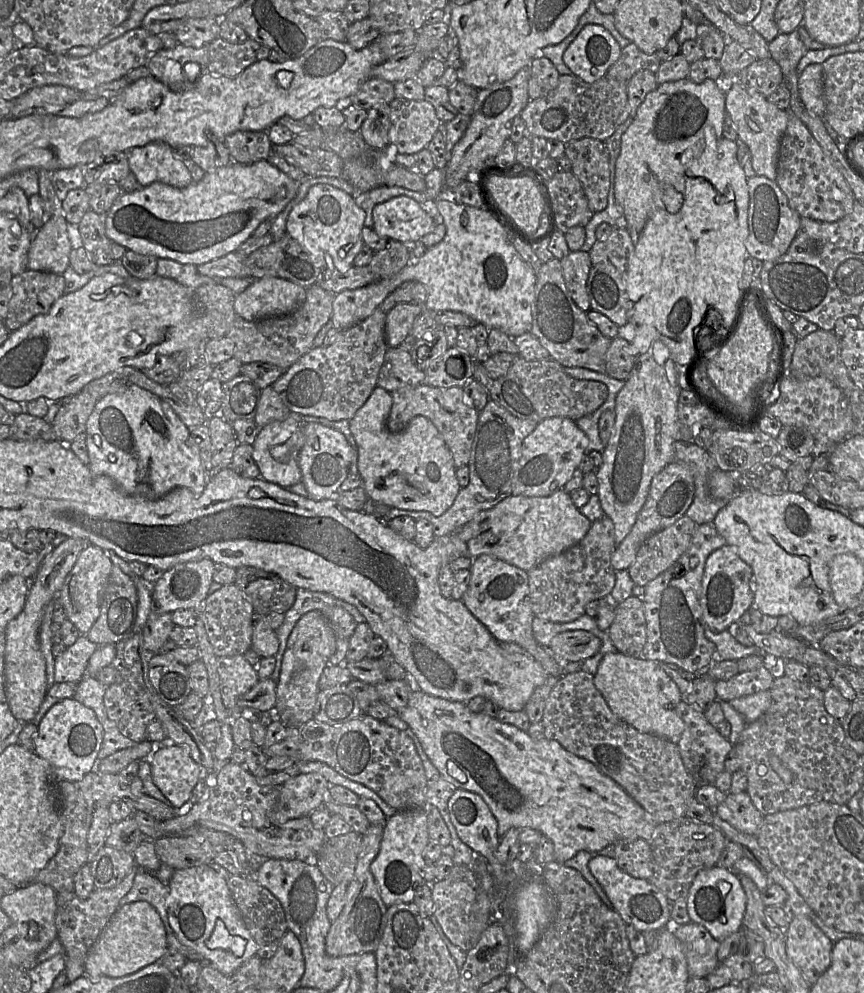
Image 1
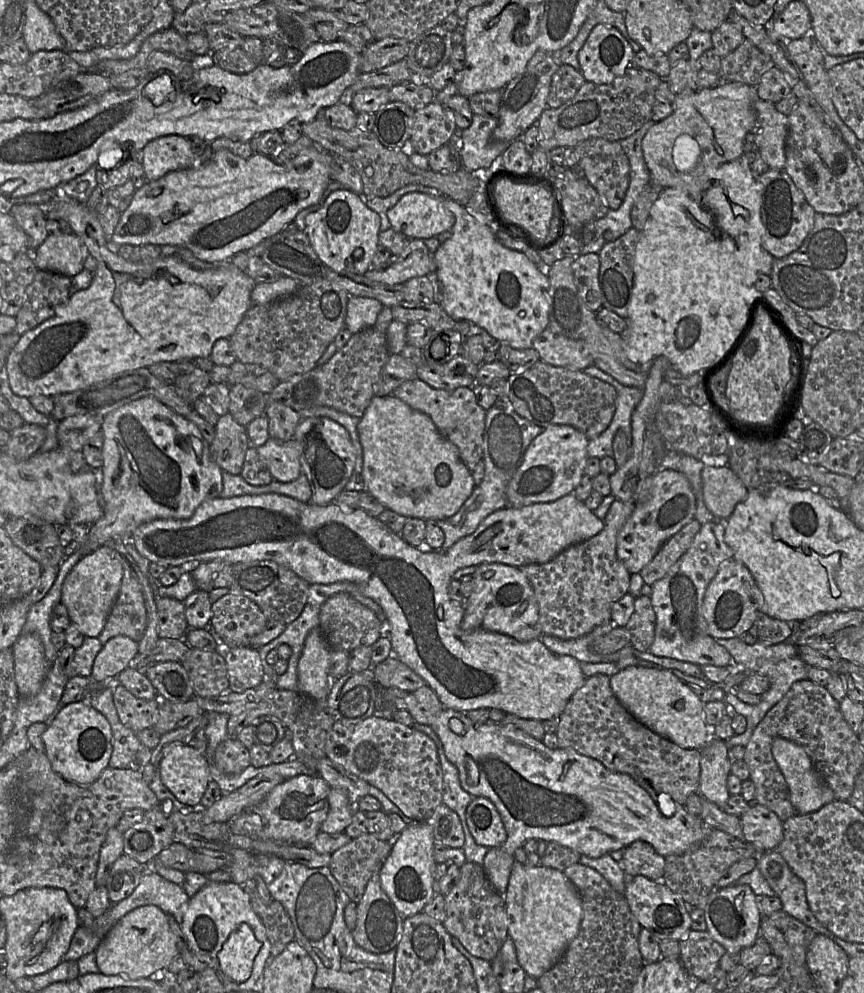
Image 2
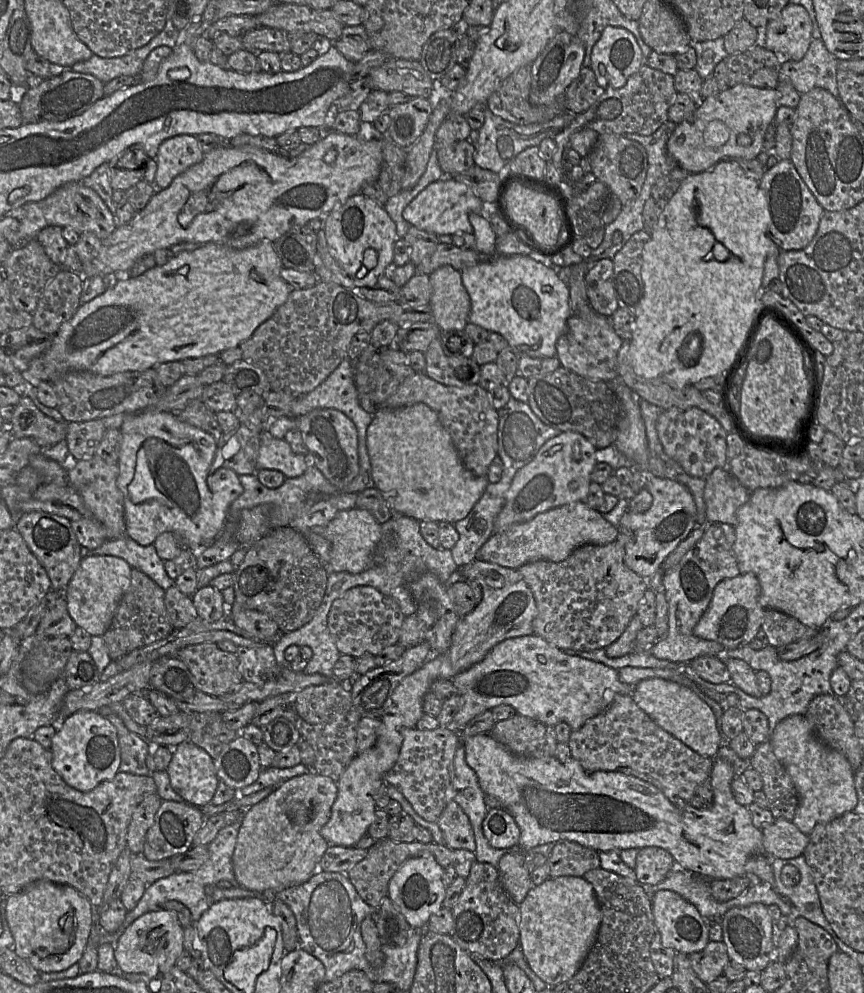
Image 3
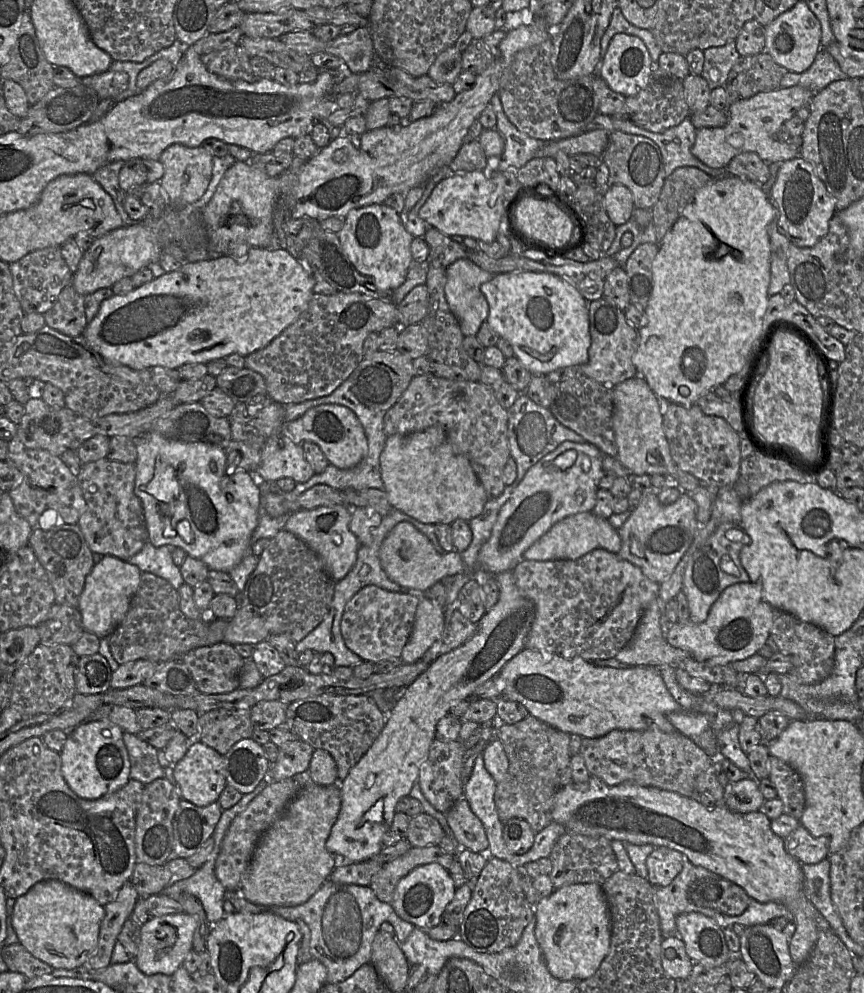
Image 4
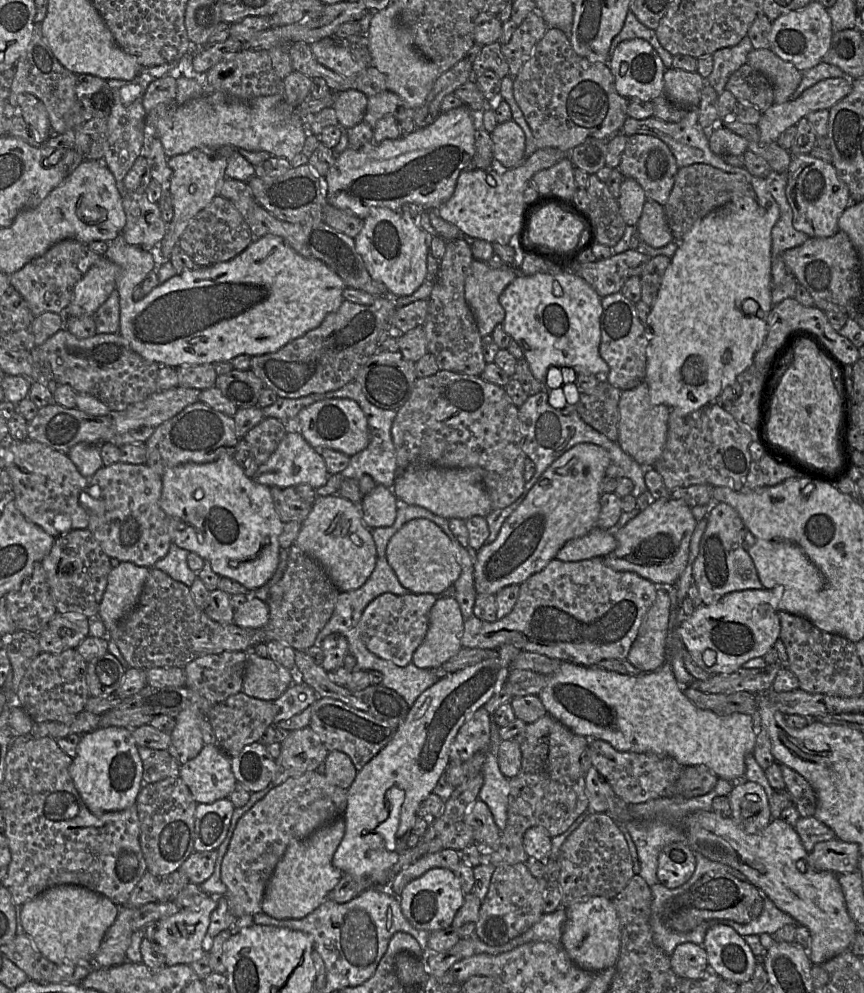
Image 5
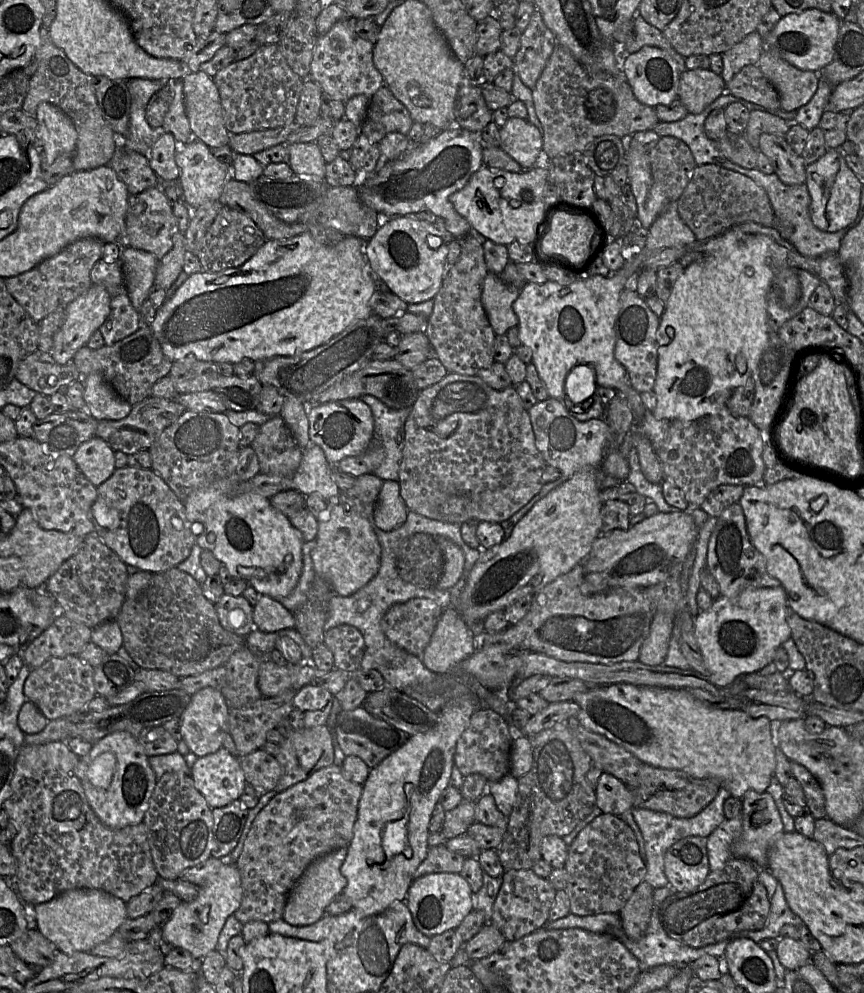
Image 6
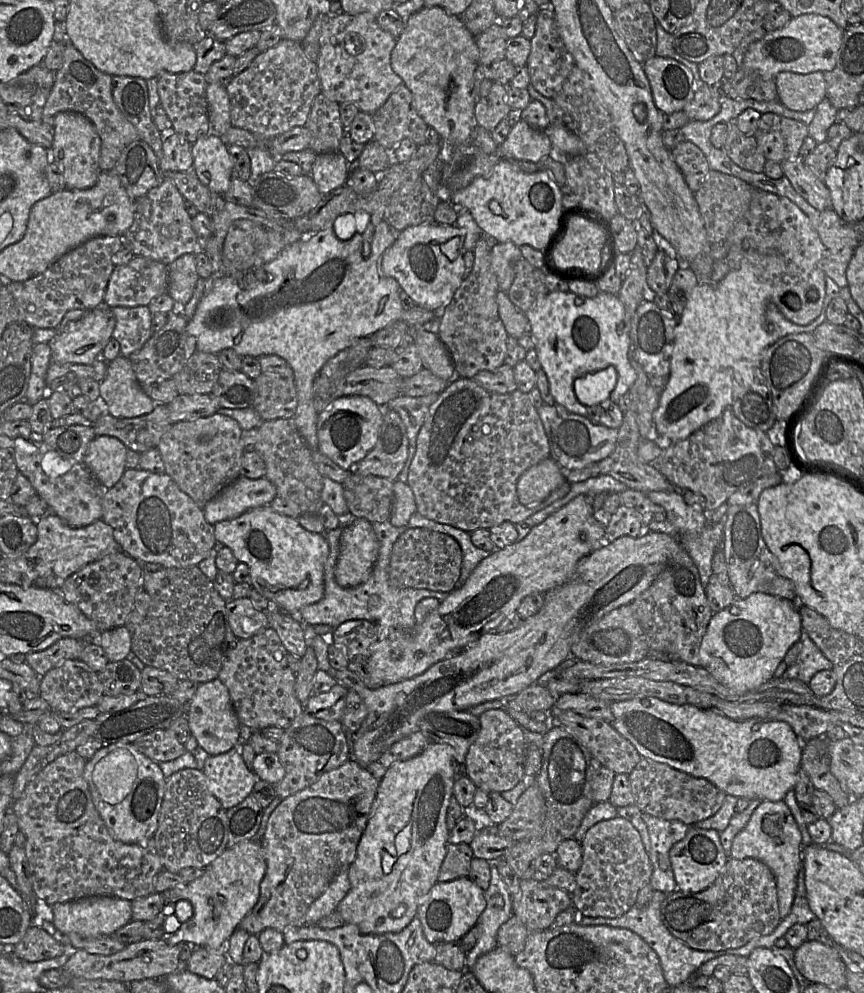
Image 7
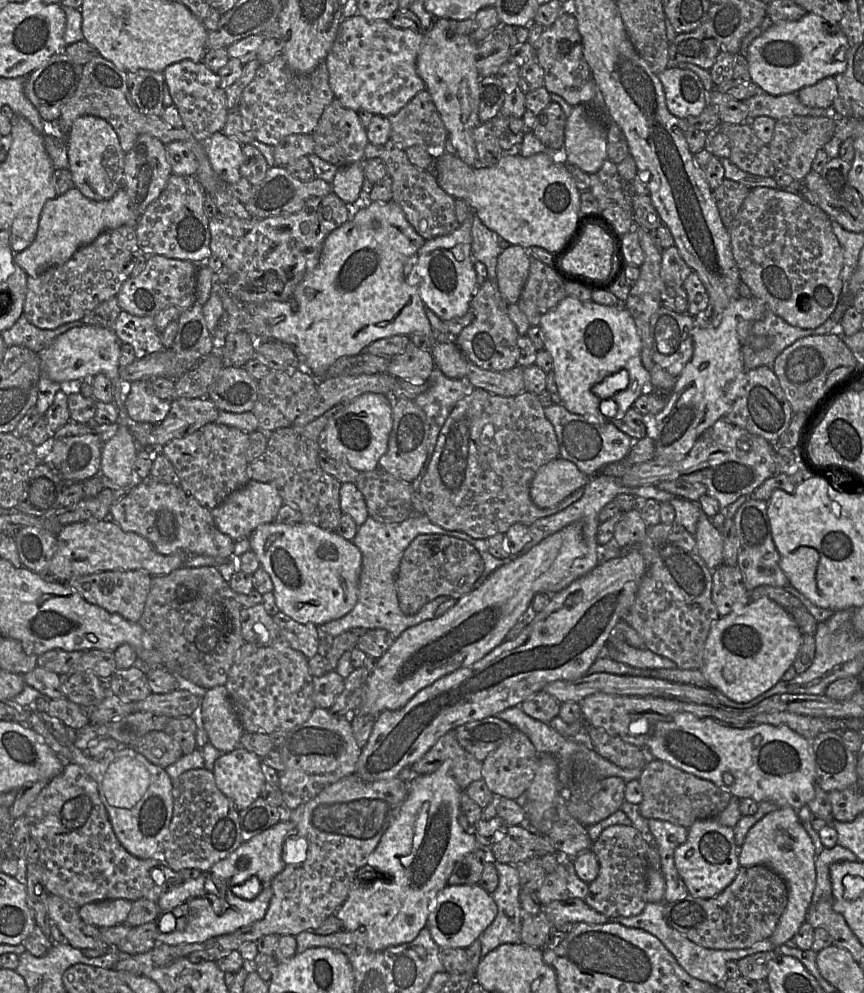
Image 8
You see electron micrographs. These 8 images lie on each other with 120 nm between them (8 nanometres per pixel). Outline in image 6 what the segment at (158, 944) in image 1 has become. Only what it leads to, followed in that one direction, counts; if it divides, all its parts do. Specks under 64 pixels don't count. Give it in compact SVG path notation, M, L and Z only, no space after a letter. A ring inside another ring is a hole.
M222 863L219 871L200 887L198 896L191 902L180 902L179 906L173 911L170 918L160 927L163 940L173 948L185 949L195 958L202 959L211 951L214 951L220 932L226 919L233 915L239 908L243 897L241 877L235 863Z

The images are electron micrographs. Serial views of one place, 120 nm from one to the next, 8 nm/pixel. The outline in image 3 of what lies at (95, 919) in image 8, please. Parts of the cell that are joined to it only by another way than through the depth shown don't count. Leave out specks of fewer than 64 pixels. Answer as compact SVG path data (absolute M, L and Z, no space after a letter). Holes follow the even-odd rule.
M49 880L33 882L19 893L6 897L6 919L14 937L15 953L42 973L60 972L77 964L82 957L91 934L92 905L84 894L67 884Z

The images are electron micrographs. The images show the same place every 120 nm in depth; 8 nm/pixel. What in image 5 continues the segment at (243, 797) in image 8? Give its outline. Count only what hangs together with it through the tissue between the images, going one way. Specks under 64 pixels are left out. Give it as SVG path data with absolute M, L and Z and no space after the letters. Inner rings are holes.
M206 743L200 753L180 766L179 777L189 788L193 798L200 804L211 804L228 798L237 781L231 768L231 756L217 744Z

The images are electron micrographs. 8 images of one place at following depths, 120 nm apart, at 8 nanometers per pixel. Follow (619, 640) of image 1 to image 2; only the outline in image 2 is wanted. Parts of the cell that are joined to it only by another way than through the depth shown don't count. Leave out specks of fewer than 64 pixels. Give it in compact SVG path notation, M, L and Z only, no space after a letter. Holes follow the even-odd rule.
M639 595L634 601L634 611L625 628L630 633L630 645L639 652L649 651L656 629L656 613L650 595Z

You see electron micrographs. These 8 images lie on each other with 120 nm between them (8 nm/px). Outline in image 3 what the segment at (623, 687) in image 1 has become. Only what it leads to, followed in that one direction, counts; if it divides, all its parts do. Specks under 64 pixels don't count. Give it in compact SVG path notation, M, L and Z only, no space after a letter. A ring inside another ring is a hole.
M662 678L642 680L632 688L634 702L662 729L699 755L714 758L723 744L723 733L712 709L690 688Z

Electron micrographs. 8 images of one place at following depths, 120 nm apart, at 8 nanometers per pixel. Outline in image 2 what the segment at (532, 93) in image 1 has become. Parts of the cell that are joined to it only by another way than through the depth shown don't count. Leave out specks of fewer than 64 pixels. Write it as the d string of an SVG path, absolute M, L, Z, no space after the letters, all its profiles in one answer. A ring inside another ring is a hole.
M560 64L552 77L547 106L557 108L572 99L586 82L582 72L567 64Z

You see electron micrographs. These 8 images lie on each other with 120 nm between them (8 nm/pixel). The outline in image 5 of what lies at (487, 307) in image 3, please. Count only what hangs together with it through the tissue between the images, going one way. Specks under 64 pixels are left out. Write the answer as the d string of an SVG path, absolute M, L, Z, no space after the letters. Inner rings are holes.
M571 271L519 274L499 297L505 311L501 326L521 347L524 360L542 385L548 381L550 368L580 367L605 382L609 366L599 354L601 301L597 292Z

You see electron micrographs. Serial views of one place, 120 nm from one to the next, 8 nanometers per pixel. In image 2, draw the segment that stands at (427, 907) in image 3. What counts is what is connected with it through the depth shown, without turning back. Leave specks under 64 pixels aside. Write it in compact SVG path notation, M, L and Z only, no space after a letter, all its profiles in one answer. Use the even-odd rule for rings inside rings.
M427 822L408 823L393 838L392 850L379 871L381 887L404 918L423 912L424 907L439 892L434 878L434 836Z

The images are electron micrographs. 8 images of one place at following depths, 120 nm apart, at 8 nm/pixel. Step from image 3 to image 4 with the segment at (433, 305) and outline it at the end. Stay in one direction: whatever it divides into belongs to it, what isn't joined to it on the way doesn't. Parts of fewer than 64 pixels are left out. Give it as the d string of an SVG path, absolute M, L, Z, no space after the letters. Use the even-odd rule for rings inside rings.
M467 258L454 261L446 269L445 297L465 337L476 336L486 322L489 306L480 287L494 275Z

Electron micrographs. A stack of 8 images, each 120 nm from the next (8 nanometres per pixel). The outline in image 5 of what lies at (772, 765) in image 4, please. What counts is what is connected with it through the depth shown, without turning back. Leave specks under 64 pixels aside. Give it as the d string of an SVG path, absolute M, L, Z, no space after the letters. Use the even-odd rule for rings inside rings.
M780 764L786 791L793 806L801 817L811 817L815 814L817 806L816 794L809 782L798 772L785 764Z

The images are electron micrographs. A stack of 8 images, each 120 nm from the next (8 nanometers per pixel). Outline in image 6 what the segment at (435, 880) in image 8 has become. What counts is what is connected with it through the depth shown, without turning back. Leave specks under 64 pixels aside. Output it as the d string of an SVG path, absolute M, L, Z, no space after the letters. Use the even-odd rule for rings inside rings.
M462 695L449 700L438 711L438 720L434 726L425 732L411 735L405 744L370 770L363 783L353 838L340 868L347 879L343 894L354 911L373 916L382 913L394 902L405 901L408 889L415 879L415 871L430 849L428 837L431 815L439 796L450 785L457 741L472 714L481 706L482 702L474 695Z

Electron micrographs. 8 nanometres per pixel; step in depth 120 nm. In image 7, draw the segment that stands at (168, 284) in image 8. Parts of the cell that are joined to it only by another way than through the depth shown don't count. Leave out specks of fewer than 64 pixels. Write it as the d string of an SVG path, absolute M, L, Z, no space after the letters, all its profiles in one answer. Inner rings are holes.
M135 256L129 263L116 266L110 276L104 305L107 307L148 306L152 300L167 293L168 265L149 258Z

